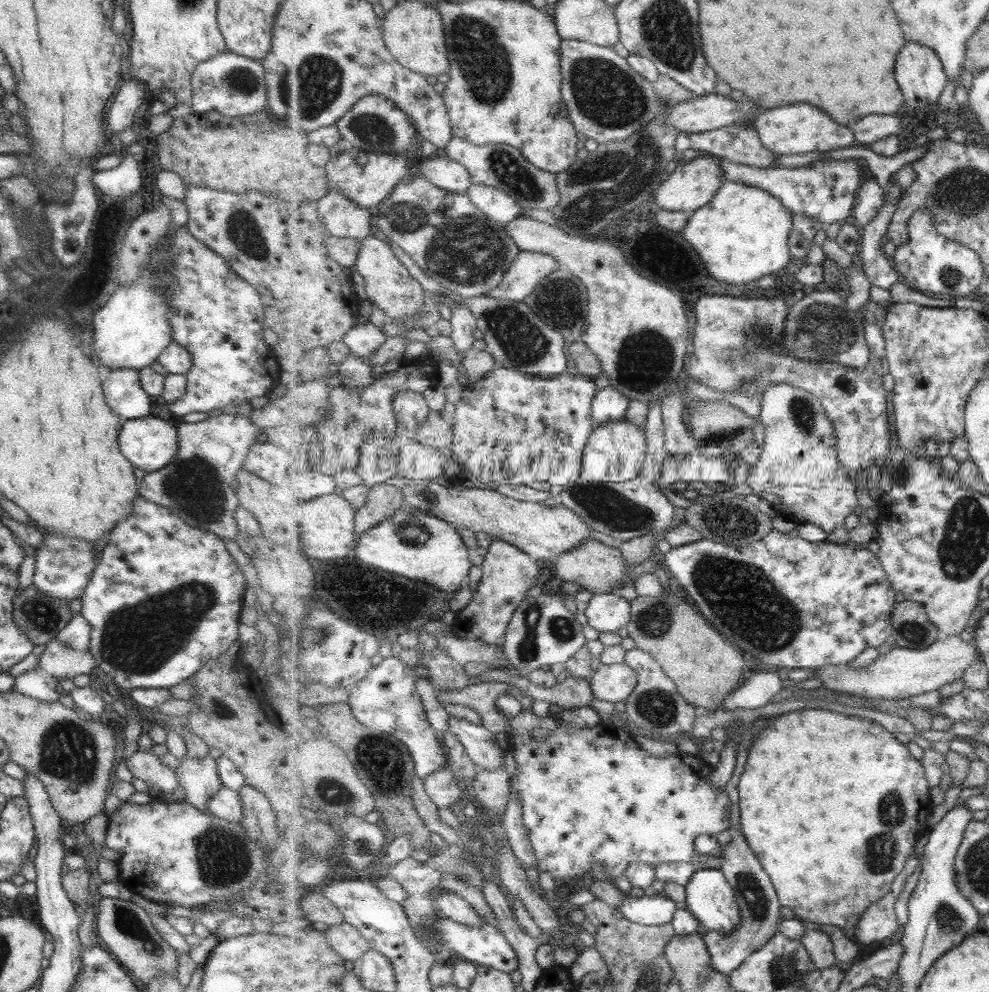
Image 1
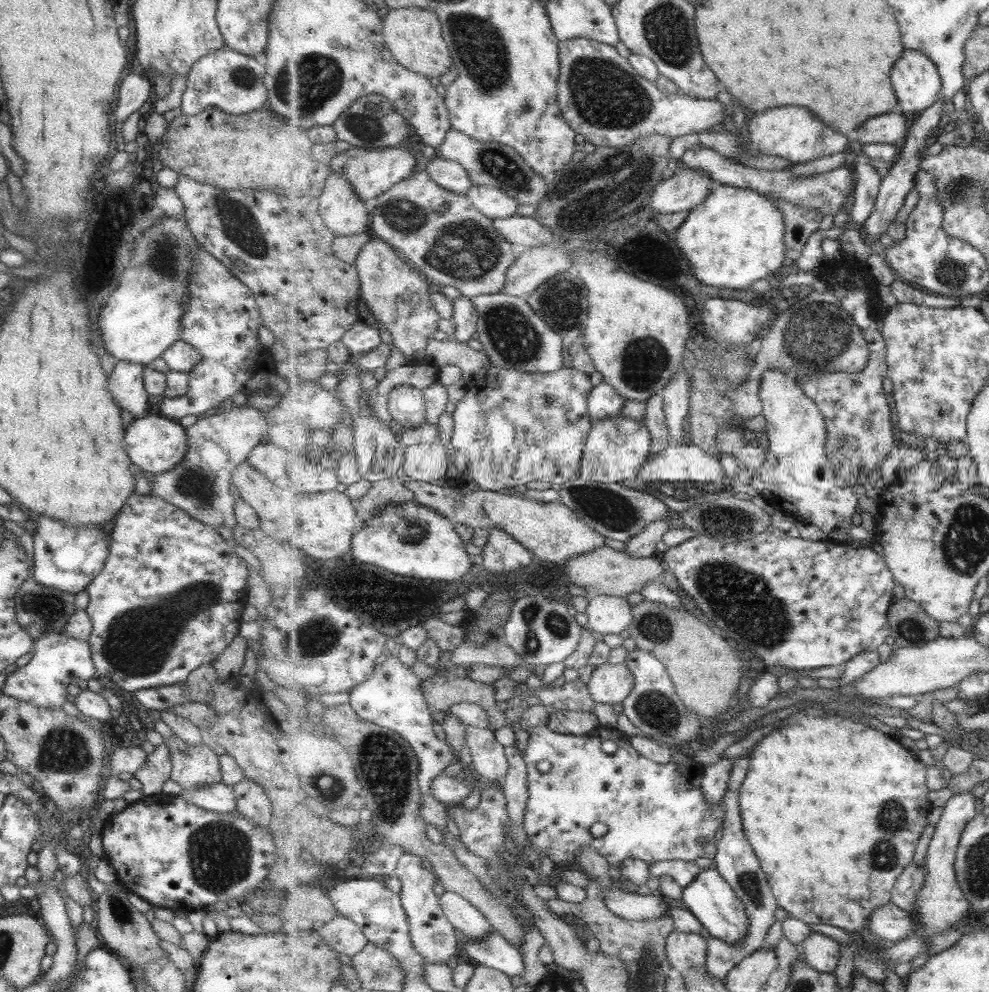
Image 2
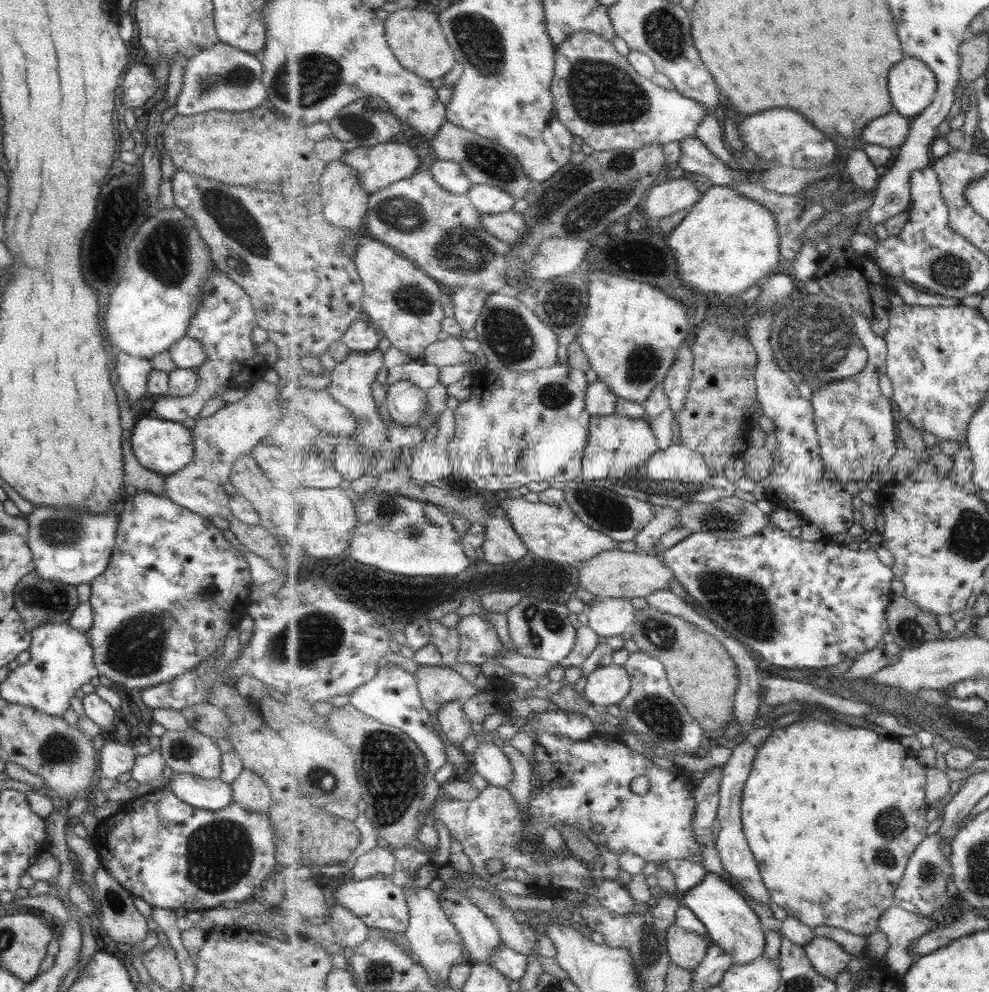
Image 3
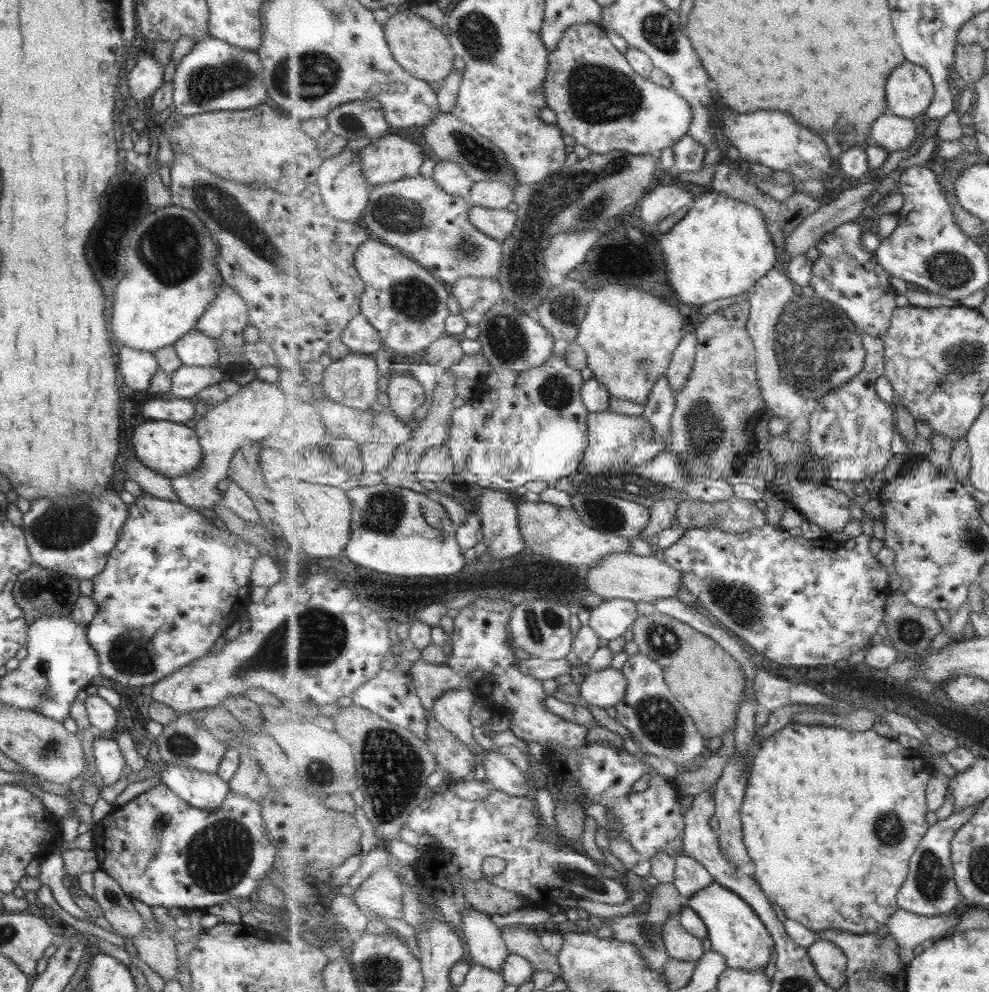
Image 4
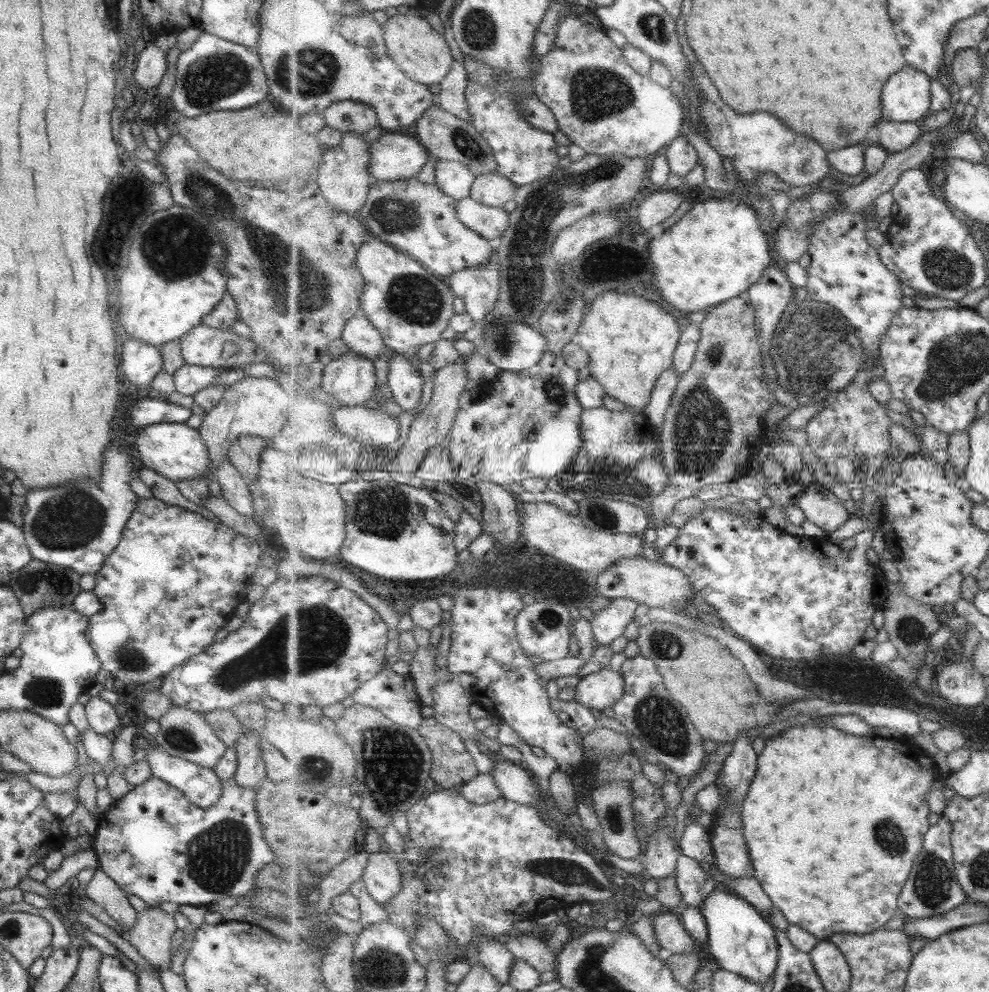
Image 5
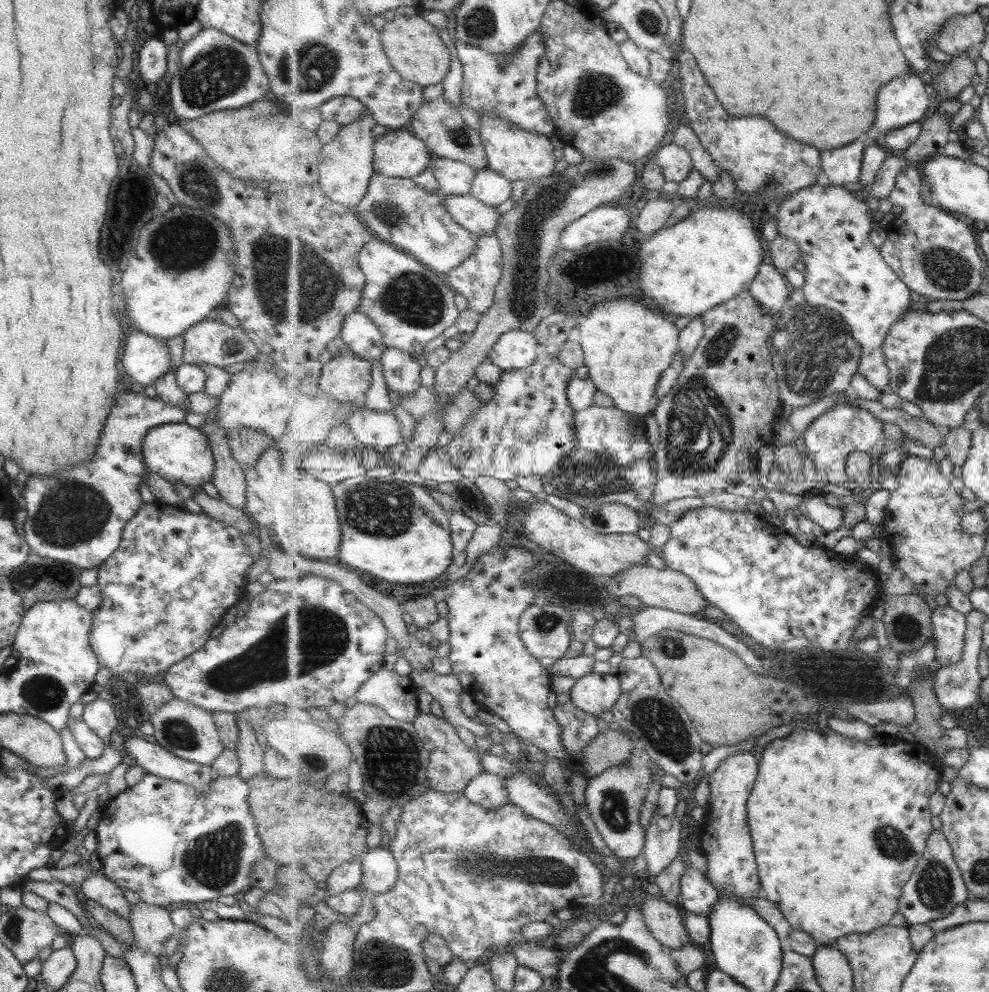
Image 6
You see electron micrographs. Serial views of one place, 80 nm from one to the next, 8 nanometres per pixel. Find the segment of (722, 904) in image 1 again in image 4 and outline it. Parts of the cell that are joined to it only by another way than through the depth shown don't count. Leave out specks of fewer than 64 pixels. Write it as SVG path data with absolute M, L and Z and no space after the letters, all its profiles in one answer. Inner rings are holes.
M714 880L711 886L690 898L686 905L701 915L708 928L708 947L723 954L729 968L758 970L771 962L771 954L776 948L772 934L759 918L758 912L738 893L731 892L731 889Z

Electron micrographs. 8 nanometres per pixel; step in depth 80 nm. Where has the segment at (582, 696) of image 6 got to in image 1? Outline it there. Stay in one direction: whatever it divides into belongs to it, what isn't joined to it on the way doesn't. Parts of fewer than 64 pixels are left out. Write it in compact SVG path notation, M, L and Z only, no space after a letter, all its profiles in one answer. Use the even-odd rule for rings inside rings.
M600 663L590 680L594 696L611 703L623 702L630 698L638 686L638 672L627 663Z

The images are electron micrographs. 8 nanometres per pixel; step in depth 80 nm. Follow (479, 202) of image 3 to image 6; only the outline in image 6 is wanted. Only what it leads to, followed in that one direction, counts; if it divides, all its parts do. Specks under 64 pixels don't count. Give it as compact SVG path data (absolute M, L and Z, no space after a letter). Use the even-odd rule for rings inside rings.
M491 168L481 169L476 173L470 193L485 204L496 207L511 198L512 181Z

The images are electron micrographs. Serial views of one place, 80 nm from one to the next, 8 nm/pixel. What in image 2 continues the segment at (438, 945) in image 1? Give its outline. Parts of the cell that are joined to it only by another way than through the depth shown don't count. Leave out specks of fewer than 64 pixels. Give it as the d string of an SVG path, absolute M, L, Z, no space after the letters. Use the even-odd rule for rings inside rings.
M494 930L482 940L466 938L458 932L463 959L477 965L487 965L496 968L509 976L519 976L525 970L523 952L511 944L502 933Z

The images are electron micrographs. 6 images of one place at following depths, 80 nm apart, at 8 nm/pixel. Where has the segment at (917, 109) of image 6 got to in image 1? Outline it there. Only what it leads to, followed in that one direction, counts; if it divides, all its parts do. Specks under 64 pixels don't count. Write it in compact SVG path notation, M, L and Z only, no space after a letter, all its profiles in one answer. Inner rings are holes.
M907 41L899 54L895 76L909 109L937 103L950 81L938 52L915 41Z

